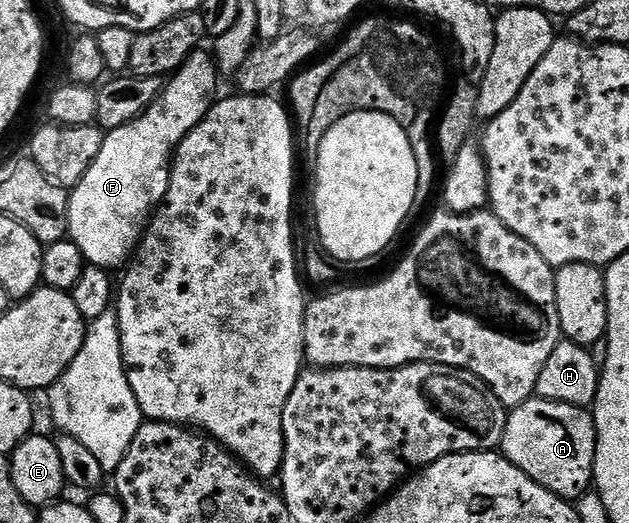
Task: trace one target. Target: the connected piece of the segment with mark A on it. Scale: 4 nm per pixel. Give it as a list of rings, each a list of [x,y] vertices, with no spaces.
[[[533,398],[508,413],[499,451],[538,486],[563,500],[575,502],[589,491],[596,461],[596,422],[588,408]]]

